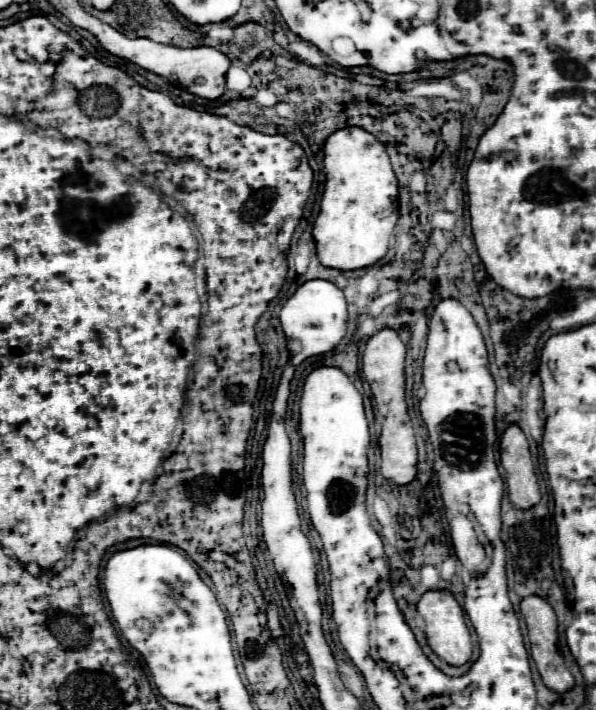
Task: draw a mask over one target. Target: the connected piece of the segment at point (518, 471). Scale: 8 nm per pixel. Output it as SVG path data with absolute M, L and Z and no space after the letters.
M510 425L500 441L500 461L506 469L508 495L518 509L530 509L540 501L540 489L528 451L526 435L518 425Z

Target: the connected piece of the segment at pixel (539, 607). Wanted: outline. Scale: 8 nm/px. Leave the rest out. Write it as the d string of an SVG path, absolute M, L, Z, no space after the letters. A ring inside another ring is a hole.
M530 595L524 597L520 603L520 613L526 619L526 627L528 627L528 637L530 637L530 645L532 645L532 659L542 675L542 681L548 689L556 691L556 693L566 693L574 687L574 677L572 673L566 669L562 655L556 649L556 641L558 641L558 625L556 625L556 613L554 609L538 595Z

